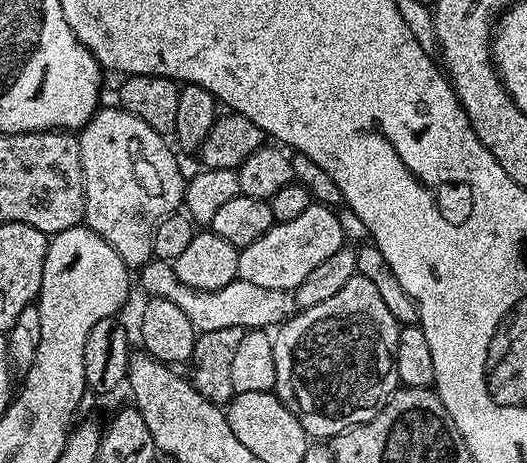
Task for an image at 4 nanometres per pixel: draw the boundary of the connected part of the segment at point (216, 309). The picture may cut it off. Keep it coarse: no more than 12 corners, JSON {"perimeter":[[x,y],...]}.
{"perimeter":[[173,266],[139,270],[149,296],[180,307],[197,332],[271,328],[297,310],[291,290],[236,279],[189,288]]}

